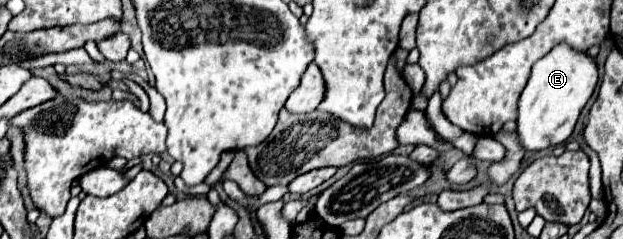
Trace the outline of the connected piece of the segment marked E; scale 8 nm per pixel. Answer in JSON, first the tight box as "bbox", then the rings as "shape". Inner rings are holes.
{"bbox":[518,43,598,151],"shape":[[[558,43],[534,67],[528,85],[522,91],[518,107],[518,135],[526,151],[540,151],[562,145],[574,131],[578,115],[592,97],[598,83],[596,59],[588,53],[572,49],[568,43]]]}

